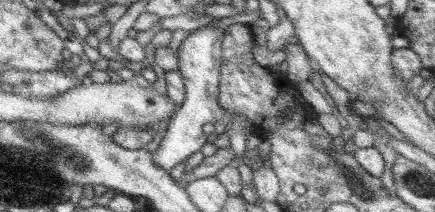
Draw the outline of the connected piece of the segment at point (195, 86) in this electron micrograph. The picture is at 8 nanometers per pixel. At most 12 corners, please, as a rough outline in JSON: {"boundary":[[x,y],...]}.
{"boundary":[[225,29],[190,32],[176,60],[185,99],[153,161],[170,172],[207,142],[226,124],[238,159],[258,135],[226,112],[218,89]]}

